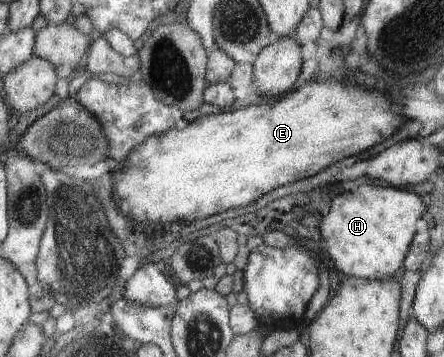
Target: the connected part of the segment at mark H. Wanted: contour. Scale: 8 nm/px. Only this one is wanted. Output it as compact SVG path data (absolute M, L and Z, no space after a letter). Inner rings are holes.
M364 184L349 192L338 194L338 198L332 200L330 210L326 218L320 224L320 237L324 240L330 260L336 269L346 276L362 278L362 280L390 279L395 272L403 266L408 248L417 234L416 223L424 216L424 200L403 187L388 188Z

